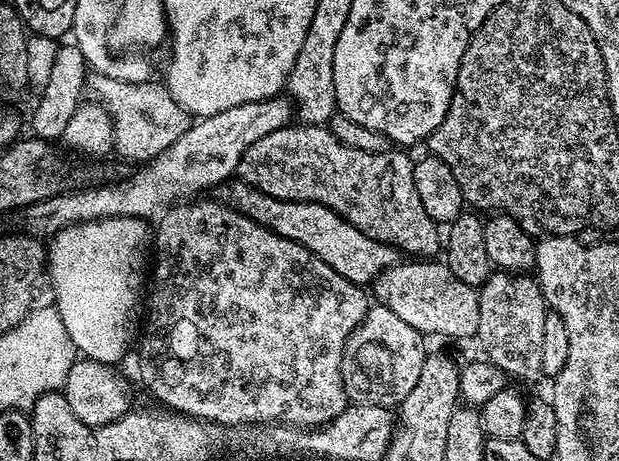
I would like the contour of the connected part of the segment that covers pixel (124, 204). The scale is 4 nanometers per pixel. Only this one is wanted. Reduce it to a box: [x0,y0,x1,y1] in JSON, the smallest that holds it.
[22,95,294,239]

